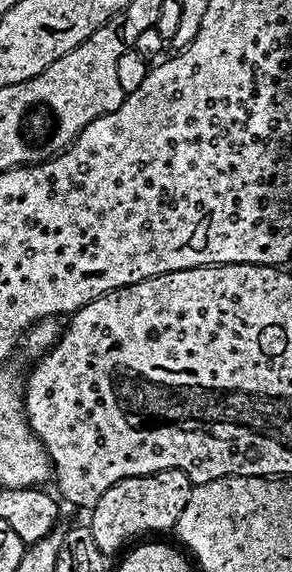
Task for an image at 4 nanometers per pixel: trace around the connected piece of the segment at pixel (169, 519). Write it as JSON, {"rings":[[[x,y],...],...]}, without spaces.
{"rings":[[[179,470],[123,478],[123,482],[115,482],[115,486],[111,486],[111,490],[107,490],[107,494],[103,494],[103,498],[93,505],[93,517],[87,520],[87,526],[95,538],[95,546],[99,546],[99,550],[106,554],[120,553],[130,543],[128,540],[132,536],[161,532],[164,528],[172,529],[179,514],[183,514],[183,506],[187,506],[187,498],[191,498],[193,489],[194,485],[190,484],[187,474]]]}

